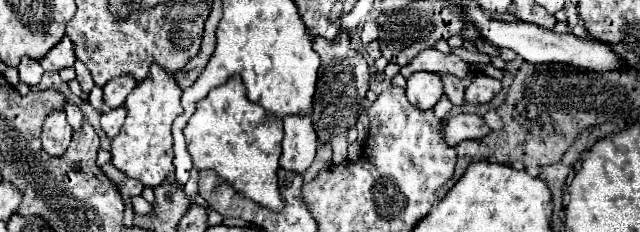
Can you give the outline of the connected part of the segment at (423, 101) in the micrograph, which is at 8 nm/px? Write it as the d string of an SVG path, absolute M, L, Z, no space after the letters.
M416 72L408 78L406 96L418 110L432 110L440 102L442 94L444 90L440 76L432 76L430 72Z

